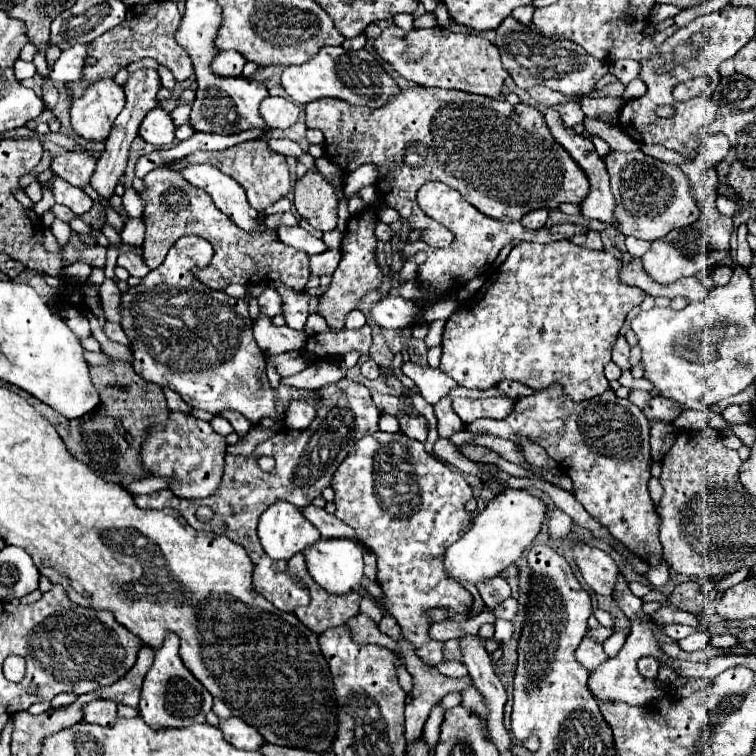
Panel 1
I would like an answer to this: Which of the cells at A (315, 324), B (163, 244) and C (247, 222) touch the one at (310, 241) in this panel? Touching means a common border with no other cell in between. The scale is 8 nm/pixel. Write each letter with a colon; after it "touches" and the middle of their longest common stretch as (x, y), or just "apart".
A: apart
B: touches (289, 245)
C: apart

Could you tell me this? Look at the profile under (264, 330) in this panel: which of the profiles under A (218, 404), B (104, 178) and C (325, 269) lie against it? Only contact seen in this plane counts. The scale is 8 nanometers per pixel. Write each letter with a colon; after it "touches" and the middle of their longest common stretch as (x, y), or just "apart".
A: touches (257, 342)
B: apart
C: apart

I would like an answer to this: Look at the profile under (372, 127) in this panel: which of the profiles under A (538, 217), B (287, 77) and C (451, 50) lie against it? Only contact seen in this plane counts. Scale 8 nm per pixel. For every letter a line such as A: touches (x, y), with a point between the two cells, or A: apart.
A: touches (534, 209)
B: touches (352, 103)
C: touches (460, 90)

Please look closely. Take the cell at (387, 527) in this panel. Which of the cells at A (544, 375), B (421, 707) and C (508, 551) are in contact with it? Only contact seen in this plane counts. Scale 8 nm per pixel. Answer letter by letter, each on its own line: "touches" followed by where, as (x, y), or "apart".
A: apart
B: touches (417, 654)
C: touches (444, 550)

